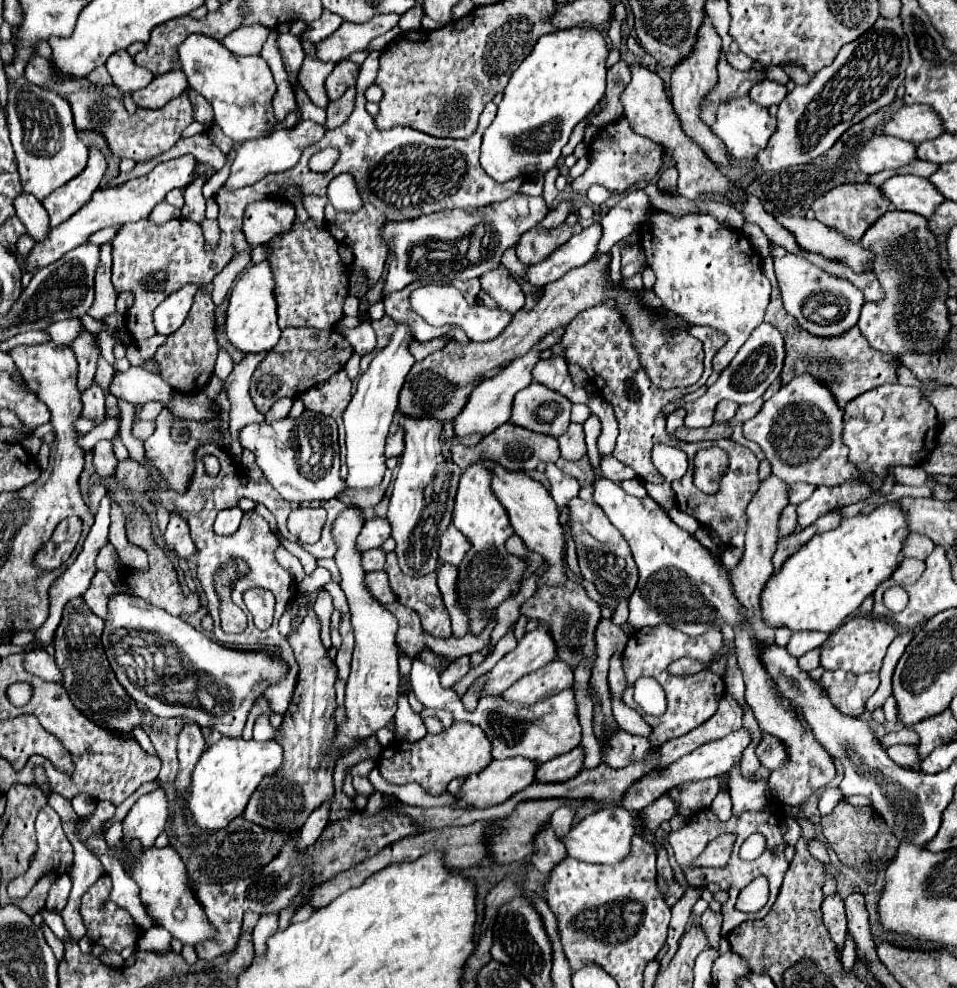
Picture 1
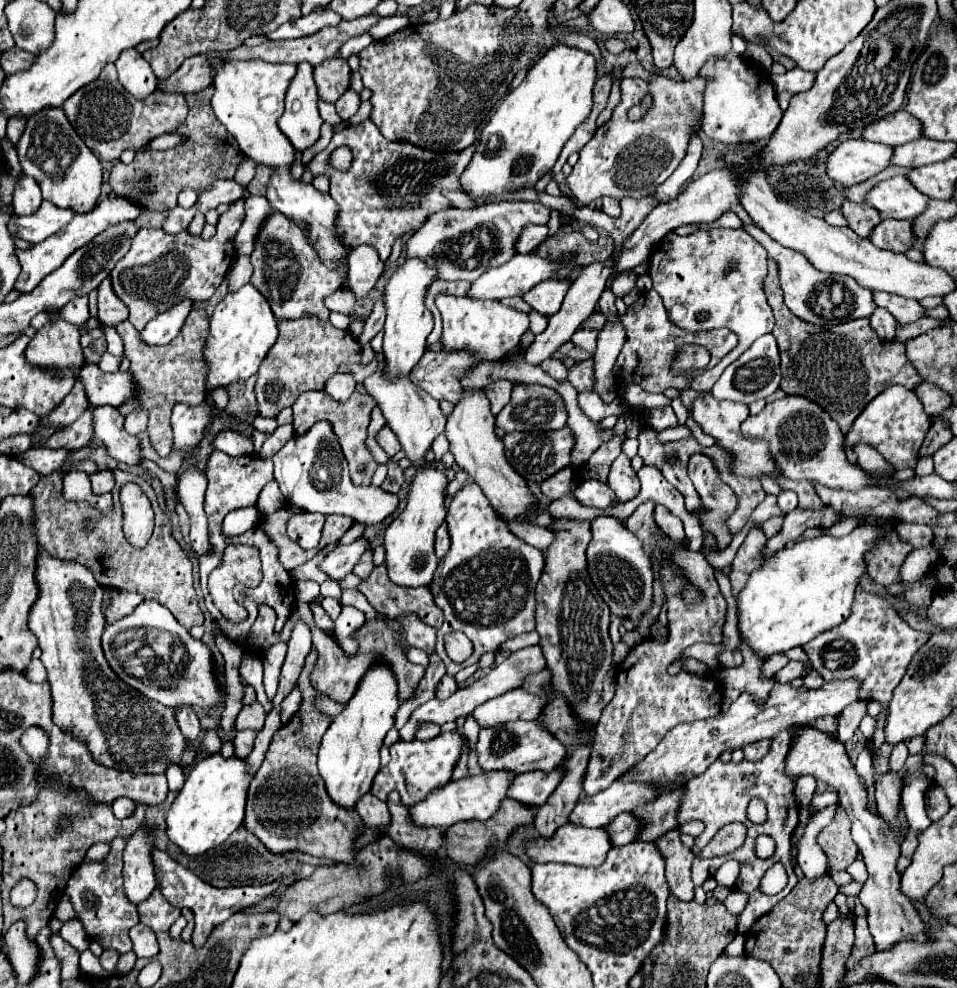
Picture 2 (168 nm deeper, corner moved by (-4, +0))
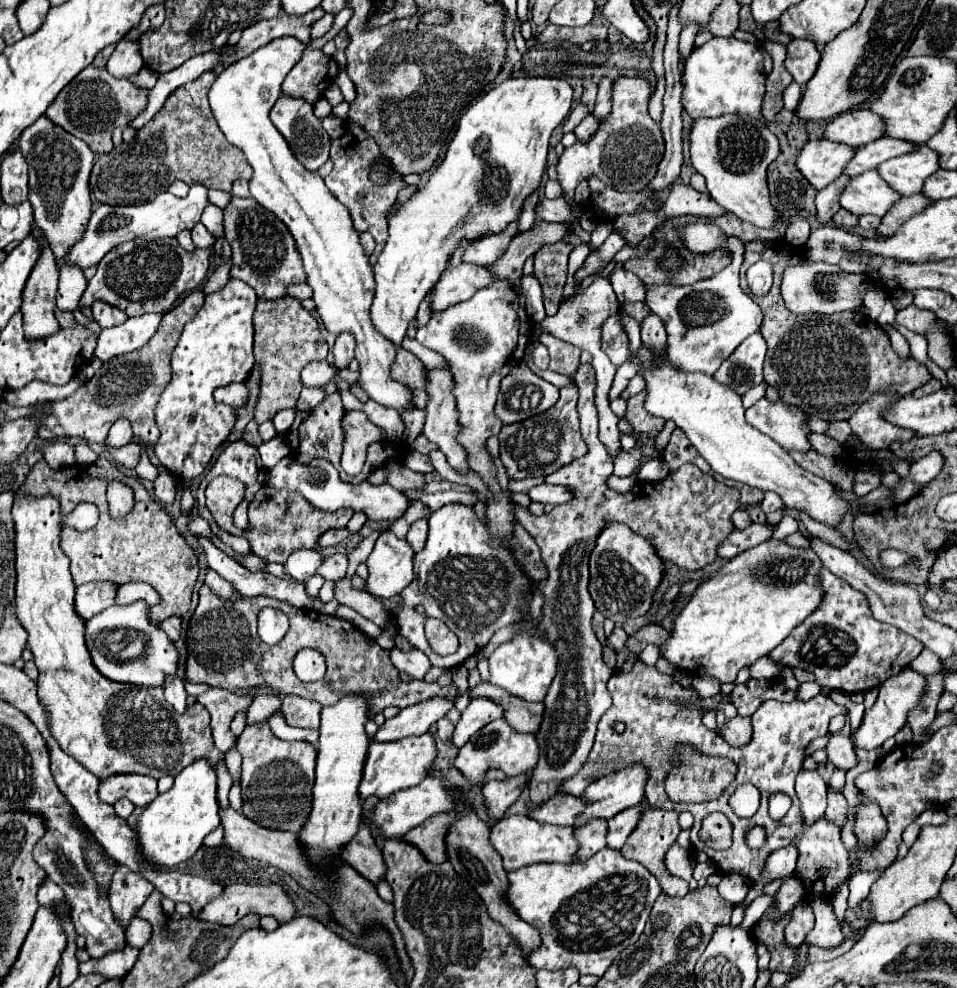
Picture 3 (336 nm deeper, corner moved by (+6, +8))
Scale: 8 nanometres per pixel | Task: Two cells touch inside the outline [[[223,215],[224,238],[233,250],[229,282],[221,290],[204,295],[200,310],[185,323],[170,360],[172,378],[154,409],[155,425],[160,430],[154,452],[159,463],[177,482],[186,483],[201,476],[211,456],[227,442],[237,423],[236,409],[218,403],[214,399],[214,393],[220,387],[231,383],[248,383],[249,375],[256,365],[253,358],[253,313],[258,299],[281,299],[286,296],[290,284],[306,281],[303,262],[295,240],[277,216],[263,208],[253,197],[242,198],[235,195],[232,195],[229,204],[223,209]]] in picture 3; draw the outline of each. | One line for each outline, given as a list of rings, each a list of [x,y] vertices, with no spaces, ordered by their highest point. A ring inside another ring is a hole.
[[[232,195],[223,209],[224,238],[233,250],[230,279],[245,282],[257,293],[258,299],[278,300],[286,296],[290,284],[304,283],[306,274],[297,245],[285,224],[253,197]]]
[[[241,280],[229,282],[212,294],[204,295],[197,314],[185,323],[173,349],[172,378],[154,409],[159,438],[155,454],[177,482],[190,482],[201,476],[214,452],[225,444],[237,423],[236,409],[214,399],[217,389],[231,383],[248,383],[256,365],[253,358],[253,313],[257,293]]]

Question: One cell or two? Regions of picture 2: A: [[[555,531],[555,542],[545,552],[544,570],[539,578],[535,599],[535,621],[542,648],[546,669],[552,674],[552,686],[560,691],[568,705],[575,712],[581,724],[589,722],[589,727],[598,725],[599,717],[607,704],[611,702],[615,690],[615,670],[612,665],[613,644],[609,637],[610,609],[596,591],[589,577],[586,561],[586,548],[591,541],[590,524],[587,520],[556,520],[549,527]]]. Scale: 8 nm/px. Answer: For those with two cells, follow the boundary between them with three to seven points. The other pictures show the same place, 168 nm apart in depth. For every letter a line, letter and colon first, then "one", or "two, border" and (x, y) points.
A: one

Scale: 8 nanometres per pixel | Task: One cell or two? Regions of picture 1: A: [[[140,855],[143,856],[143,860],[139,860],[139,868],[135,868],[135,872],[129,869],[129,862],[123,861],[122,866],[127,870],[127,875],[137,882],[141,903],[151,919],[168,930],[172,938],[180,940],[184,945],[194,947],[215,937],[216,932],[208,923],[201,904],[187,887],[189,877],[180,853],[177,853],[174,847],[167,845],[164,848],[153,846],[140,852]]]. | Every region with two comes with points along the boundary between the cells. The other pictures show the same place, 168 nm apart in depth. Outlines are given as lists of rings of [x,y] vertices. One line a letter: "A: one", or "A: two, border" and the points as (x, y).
A: one

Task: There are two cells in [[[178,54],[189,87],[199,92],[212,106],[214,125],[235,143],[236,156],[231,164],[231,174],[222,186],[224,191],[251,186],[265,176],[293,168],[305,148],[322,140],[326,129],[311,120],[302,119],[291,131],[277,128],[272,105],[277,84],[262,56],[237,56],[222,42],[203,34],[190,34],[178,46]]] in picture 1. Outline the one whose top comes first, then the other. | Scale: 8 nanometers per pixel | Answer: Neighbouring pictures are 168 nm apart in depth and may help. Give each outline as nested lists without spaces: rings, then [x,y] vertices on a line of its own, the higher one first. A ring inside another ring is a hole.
[[[190,34],[178,46],[178,54],[189,87],[199,92],[212,106],[214,125],[235,144],[269,137],[278,127],[272,105],[277,84],[262,56],[237,56],[222,42],[203,34]]]
[[[302,119],[300,124],[291,131],[276,128],[269,137],[235,144],[236,156],[231,164],[231,174],[222,188],[224,191],[235,191],[238,188],[254,185],[272,173],[284,172],[284,170],[293,168],[299,162],[303,150],[316,144],[318,140],[322,140],[325,131],[324,126]]]

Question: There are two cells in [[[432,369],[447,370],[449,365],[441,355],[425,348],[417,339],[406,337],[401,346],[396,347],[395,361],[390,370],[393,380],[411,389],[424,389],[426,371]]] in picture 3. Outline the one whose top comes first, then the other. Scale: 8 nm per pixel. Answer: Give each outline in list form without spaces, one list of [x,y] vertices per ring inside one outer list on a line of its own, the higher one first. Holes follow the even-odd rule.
[[[406,337],[401,341],[400,348],[403,348],[417,356],[417,359],[421,360],[427,370],[449,369],[447,361],[441,355],[437,354],[437,352],[434,352],[433,350],[429,350],[429,348],[425,348],[425,346],[420,344],[420,342],[417,342],[417,339],[413,340]]]
[[[396,347],[395,361],[390,373],[393,380],[407,385],[411,389],[424,389],[426,386],[426,366],[413,353]]]

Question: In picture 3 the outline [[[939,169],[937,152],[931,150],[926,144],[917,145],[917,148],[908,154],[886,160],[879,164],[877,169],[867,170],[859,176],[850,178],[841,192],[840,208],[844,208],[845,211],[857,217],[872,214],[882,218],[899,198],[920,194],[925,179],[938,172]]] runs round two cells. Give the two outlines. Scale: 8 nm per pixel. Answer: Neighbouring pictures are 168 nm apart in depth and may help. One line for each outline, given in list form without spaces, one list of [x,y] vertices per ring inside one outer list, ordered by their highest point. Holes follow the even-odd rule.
[[[922,144],[908,154],[886,160],[876,170],[892,190],[902,197],[908,197],[920,194],[925,179],[939,169],[937,152]]]
[[[873,169],[850,178],[841,192],[839,204],[840,208],[857,217],[872,214],[882,218],[899,198],[902,196],[892,190],[881,179],[879,172]]]

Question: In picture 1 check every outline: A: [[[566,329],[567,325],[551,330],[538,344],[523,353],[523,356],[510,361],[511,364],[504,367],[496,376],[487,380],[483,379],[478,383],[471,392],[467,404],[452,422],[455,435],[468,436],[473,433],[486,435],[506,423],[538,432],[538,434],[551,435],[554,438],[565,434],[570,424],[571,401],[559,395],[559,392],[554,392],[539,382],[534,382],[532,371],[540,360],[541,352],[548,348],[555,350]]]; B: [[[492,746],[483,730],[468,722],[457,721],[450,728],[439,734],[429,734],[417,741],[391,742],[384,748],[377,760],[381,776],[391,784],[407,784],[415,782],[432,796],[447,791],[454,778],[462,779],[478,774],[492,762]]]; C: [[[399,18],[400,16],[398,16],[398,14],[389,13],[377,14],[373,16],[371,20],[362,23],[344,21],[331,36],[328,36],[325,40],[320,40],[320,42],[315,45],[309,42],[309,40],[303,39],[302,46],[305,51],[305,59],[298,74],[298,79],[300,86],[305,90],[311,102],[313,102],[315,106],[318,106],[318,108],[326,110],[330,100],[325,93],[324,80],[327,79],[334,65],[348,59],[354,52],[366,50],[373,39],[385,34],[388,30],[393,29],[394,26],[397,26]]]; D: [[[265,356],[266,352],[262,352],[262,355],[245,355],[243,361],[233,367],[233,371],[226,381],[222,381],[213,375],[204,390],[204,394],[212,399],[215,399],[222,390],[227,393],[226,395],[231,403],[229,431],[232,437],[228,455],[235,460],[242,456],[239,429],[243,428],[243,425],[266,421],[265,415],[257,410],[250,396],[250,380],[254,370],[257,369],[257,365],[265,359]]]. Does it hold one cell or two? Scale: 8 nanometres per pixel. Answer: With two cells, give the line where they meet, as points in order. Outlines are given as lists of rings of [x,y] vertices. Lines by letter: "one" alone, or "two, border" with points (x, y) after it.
A: two, border (533, 382), (531, 381), (514, 396), (508, 422)
B: one
C: two, border (314, 45), (315, 56), (333, 65)
D: one

